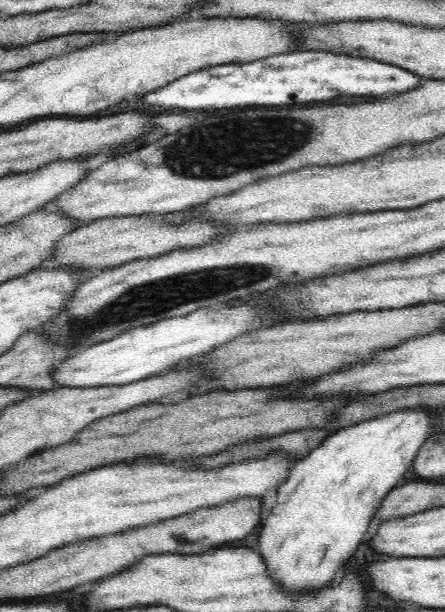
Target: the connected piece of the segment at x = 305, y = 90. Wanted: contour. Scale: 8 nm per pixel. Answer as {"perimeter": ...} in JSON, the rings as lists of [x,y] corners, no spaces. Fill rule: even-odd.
{"perimeter":[[[312,50],[256,60],[256,63],[228,63],[205,67],[187,73],[156,91],[141,95],[142,102],[162,109],[226,109],[226,107],[258,107],[258,105],[290,105],[328,101],[338,95],[370,97],[388,91],[404,93],[414,89],[419,76],[402,67],[372,59],[346,57],[336,52]]]}

